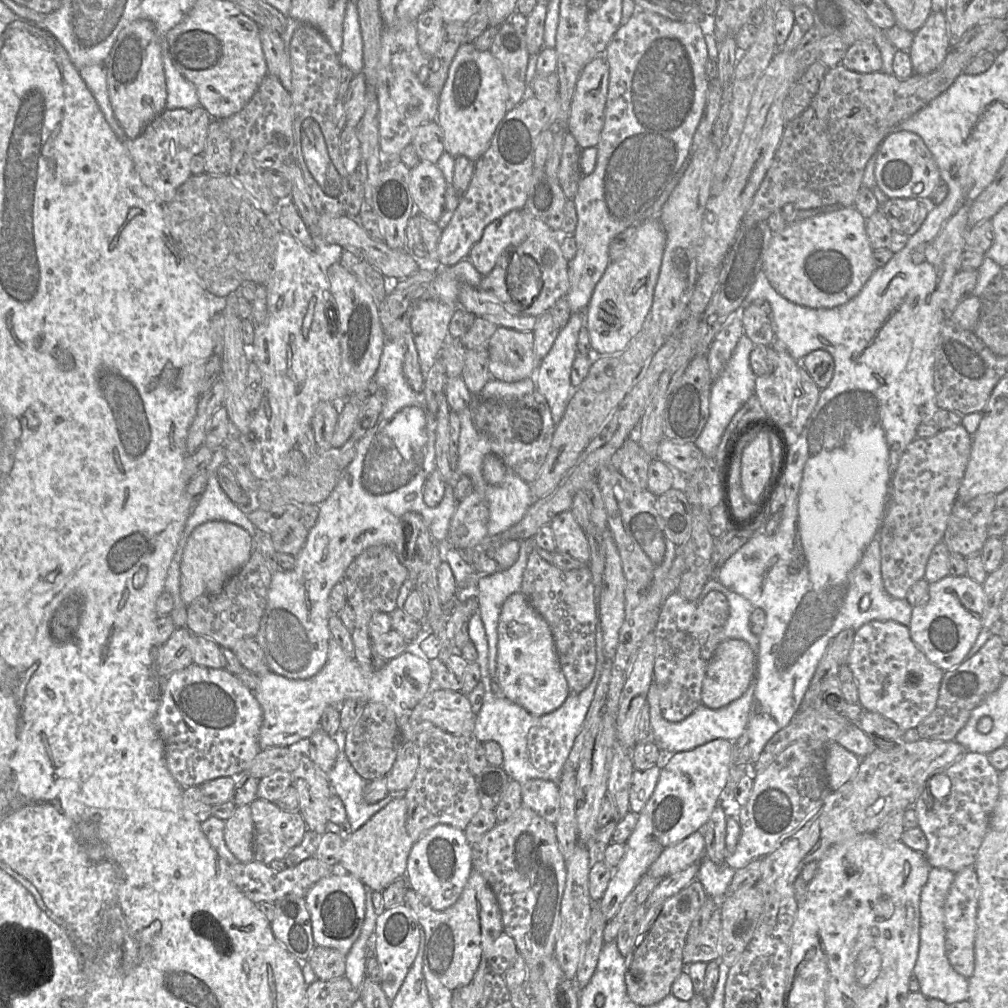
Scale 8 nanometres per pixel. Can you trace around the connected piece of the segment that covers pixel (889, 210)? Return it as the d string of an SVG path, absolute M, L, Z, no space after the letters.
M889 198L879 210L883 212L894 232L910 236L919 229L933 207L931 198Z

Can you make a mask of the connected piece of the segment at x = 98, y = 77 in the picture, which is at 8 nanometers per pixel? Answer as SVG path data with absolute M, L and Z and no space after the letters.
M96 64L83 67L80 69L80 74L85 84L93 94L113 132L120 139L125 139L123 129L116 120L110 104L105 65Z

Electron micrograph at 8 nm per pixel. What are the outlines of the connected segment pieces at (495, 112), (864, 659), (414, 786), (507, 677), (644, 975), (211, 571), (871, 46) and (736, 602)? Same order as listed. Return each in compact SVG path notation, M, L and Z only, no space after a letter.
M463 43L451 65L439 96L436 122L444 134L445 152L476 162L488 149L497 126L511 108L500 66L490 51L479 51L474 43Z
M871 621L862 625L858 630L854 632L854 640L848 657L847 665L852 672L854 679L856 680L856 686L858 688L859 696L858 703L861 705L864 711L875 712L890 719L891 721L896 723L904 733L908 731L915 731L916 727L926 717L928 717L936 707L944 671L937 667L935 664L931 663L926 658L924 653L916 646L916 644L912 641L910 637L910 632L907 626L904 626L895 621Z
M429 721L415 724L415 741L419 747L418 767L410 786L405 790L407 804L406 831L415 842L438 824L450 825L464 830L473 816L481 809L477 794L475 775L489 765L483 744L473 734L455 736L436 727Z
M514 592L502 604L497 631L497 676L503 696L533 715L558 709L570 693L552 633L545 619L521 592Z
M698 880L663 903L654 903L645 915L645 925L625 956L625 985L629 998L640 1006L660 1002L671 993L675 979L683 972L682 951L693 919L708 898Z
M210 521L198 526L188 538L181 561L180 594L188 605L204 595L218 593L249 560L254 539L241 526L226 521Z
M859 40L849 47L841 65L858 73L879 72L882 69L882 56L874 41Z
M710 578L702 589L698 599L702 599L710 591L722 592L729 603L729 617L724 626L725 639L742 639L748 642L756 657L759 655L759 636L751 632L750 615L755 608L742 595L725 587L717 578Z

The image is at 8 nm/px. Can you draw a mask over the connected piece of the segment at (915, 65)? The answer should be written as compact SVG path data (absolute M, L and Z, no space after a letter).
M931 11L925 23L914 34L908 50L913 72L928 74L936 70L950 48L945 12Z

